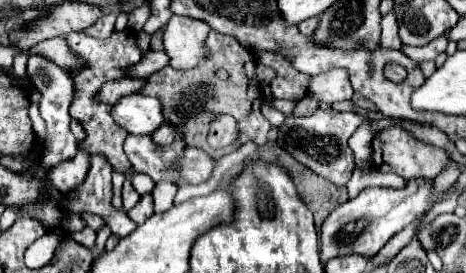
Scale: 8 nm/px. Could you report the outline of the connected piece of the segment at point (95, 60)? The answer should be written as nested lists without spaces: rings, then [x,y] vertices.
[[[114,30],[114,34],[106,40],[94,40],[90,36],[86,36],[84,32],[66,34],[64,38],[66,38],[68,48],[74,54],[78,54],[80,60],[82,60],[82,70],[72,70],[72,74],[74,74],[74,100],[72,100],[72,106],[70,106],[70,116],[80,120],[80,124],[84,126],[84,130],[88,134],[86,140],[80,144],[80,148],[88,150],[90,154],[96,154],[96,152],[106,154],[108,162],[112,162],[116,172],[126,172],[130,168],[130,162],[124,154],[122,144],[124,144],[128,132],[114,122],[114,118],[112,118],[114,106],[98,100],[98,94],[100,94],[100,88],[102,88],[104,82],[124,78],[126,70],[130,66],[134,66],[136,62],[140,62],[142,52],[136,44],[136,36],[130,30]]]

